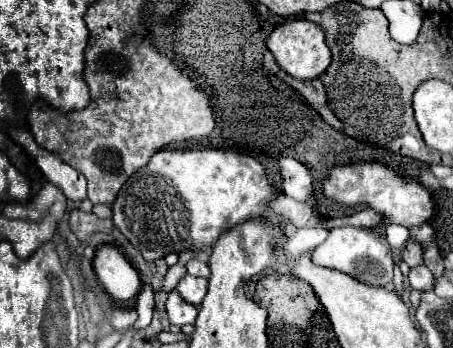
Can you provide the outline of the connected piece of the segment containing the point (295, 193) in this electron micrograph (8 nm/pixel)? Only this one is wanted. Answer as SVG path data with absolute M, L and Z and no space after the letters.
M282 157L278 161L278 165L282 171L282 179L284 179L282 187L280 187L282 193L300 203L306 203L312 197L312 187L314 187L314 177L308 171L308 167L302 165L300 161L288 159L288 157Z

